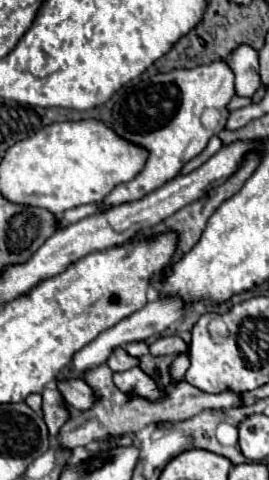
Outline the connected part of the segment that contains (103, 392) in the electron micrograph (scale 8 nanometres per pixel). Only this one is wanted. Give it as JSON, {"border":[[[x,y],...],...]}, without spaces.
{"border":[[[104,363],[98,365],[96,369],[88,369],[88,373],[84,373],[84,381],[90,385],[90,389],[94,391],[94,405],[84,411],[84,413],[74,413],[76,417],[68,419],[58,435],[56,435],[56,447],[58,449],[70,449],[74,451],[76,447],[84,447],[88,451],[96,449],[96,441],[100,441],[100,437],[120,437],[120,433],[124,433],[124,437],[120,437],[120,443],[126,445],[126,441],[132,441],[132,437],[148,427],[148,425],[172,425],[184,419],[190,419],[194,415],[198,415],[204,409],[230,409],[230,407],[240,407],[240,397],[232,391],[220,393],[220,395],[212,395],[212,393],[204,393],[196,387],[192,387],[186,381],[172,384],[168,374],[168,385],[166,385],[167,394],[160,397],[158,401],[146,401],[142,397],[128,397],[126,393],[122,393],[114,381],[112,381],[112,369]]]}

